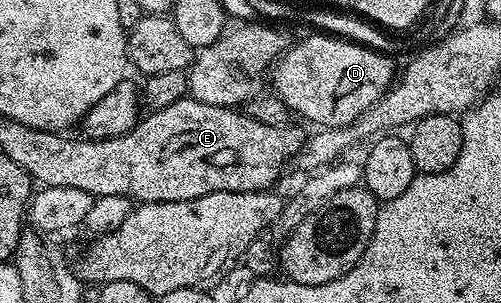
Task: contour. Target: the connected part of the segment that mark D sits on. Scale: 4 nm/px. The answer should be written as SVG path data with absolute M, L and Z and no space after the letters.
M333 34L306 36L299 44L291 43L282 53L272 72L273 91L284 101L291 113L311 120L314 126L322 128L343 128L357 122L383 96L396 79L396 68L385 52L375 52L361 42L339 38Z

